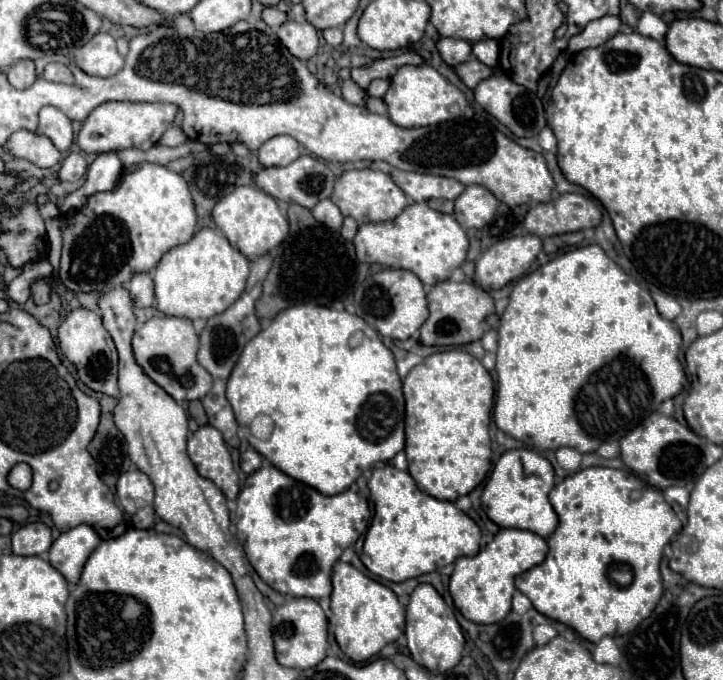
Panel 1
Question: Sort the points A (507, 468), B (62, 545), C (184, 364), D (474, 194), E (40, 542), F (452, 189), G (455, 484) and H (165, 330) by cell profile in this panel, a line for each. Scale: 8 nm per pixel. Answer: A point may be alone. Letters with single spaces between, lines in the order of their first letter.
A
B
C H
D
E
F
G

